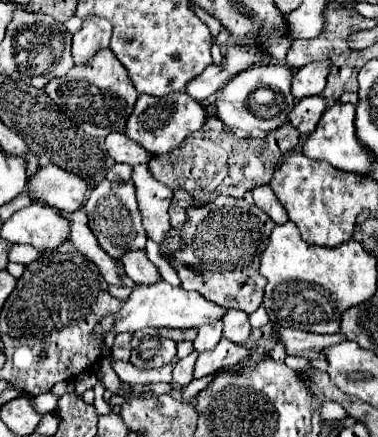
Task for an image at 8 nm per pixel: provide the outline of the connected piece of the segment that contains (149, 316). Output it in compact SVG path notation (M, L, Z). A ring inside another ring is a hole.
M126 274L121 275L124 286L132 287L133 292L127 298L127 302L123 304L123 308L113 314L103 318L103 322L97 326L97 336L103 340L105 334L109 330L119 332L127 332L127 330L139 330L139 328L201 328L203 324L211 324L215 320L221 320L227 314L227 308L219 308L217 304L213 304L211 300L205 300L199 292L187 292L179 286L171 286L165 280L159 280L159 284L151 284L151 286L141 286L135 288L135 282Z

